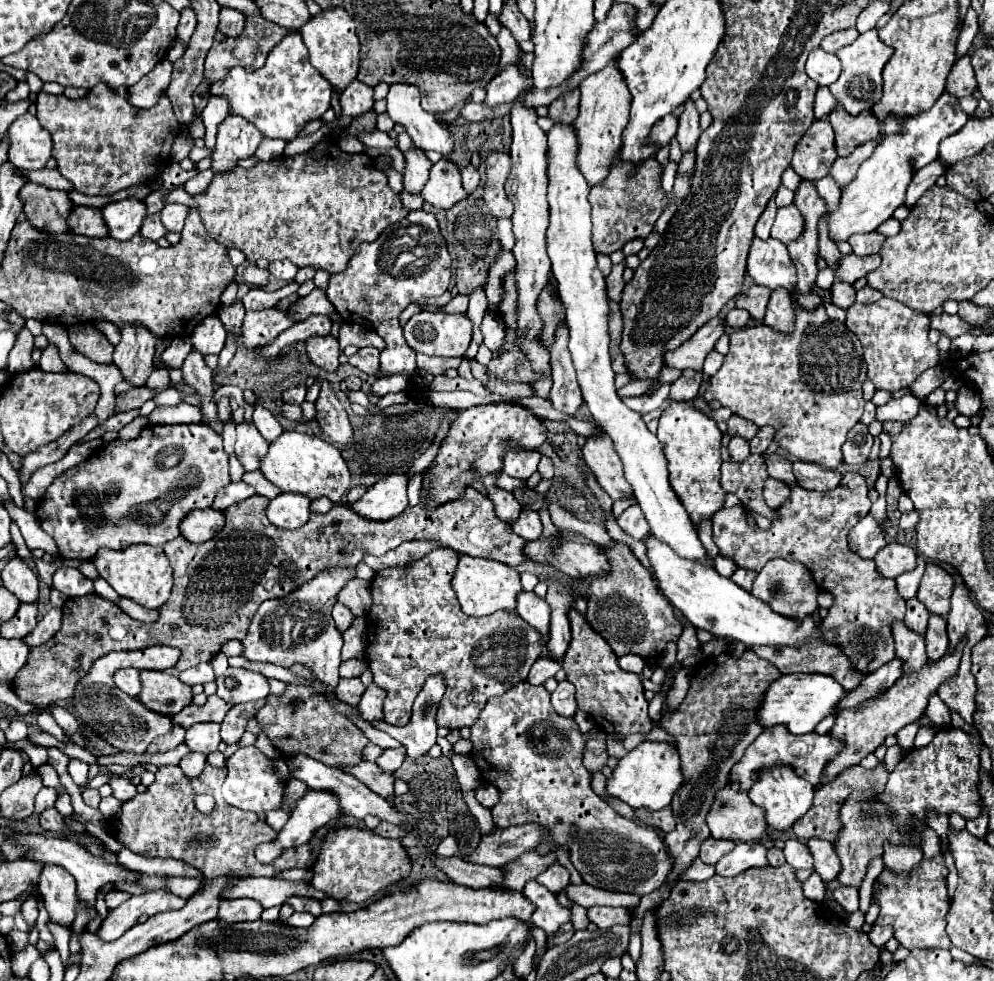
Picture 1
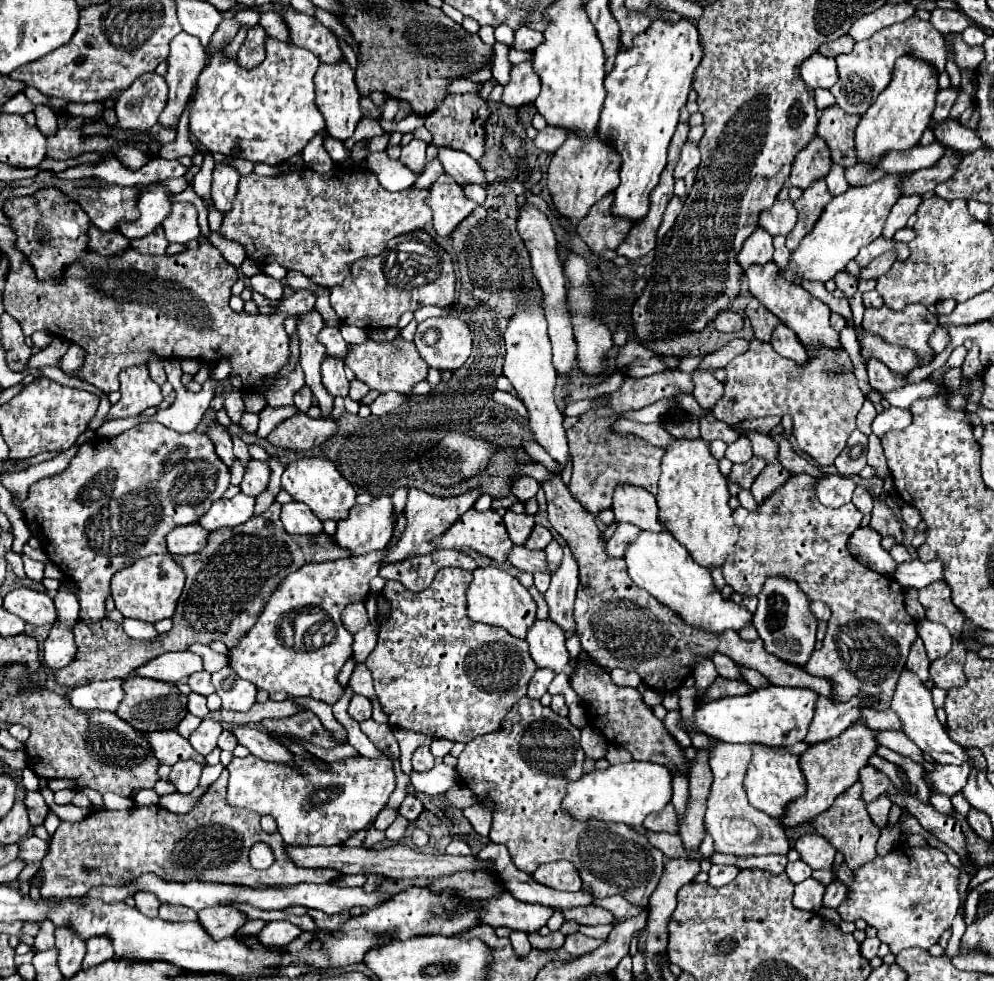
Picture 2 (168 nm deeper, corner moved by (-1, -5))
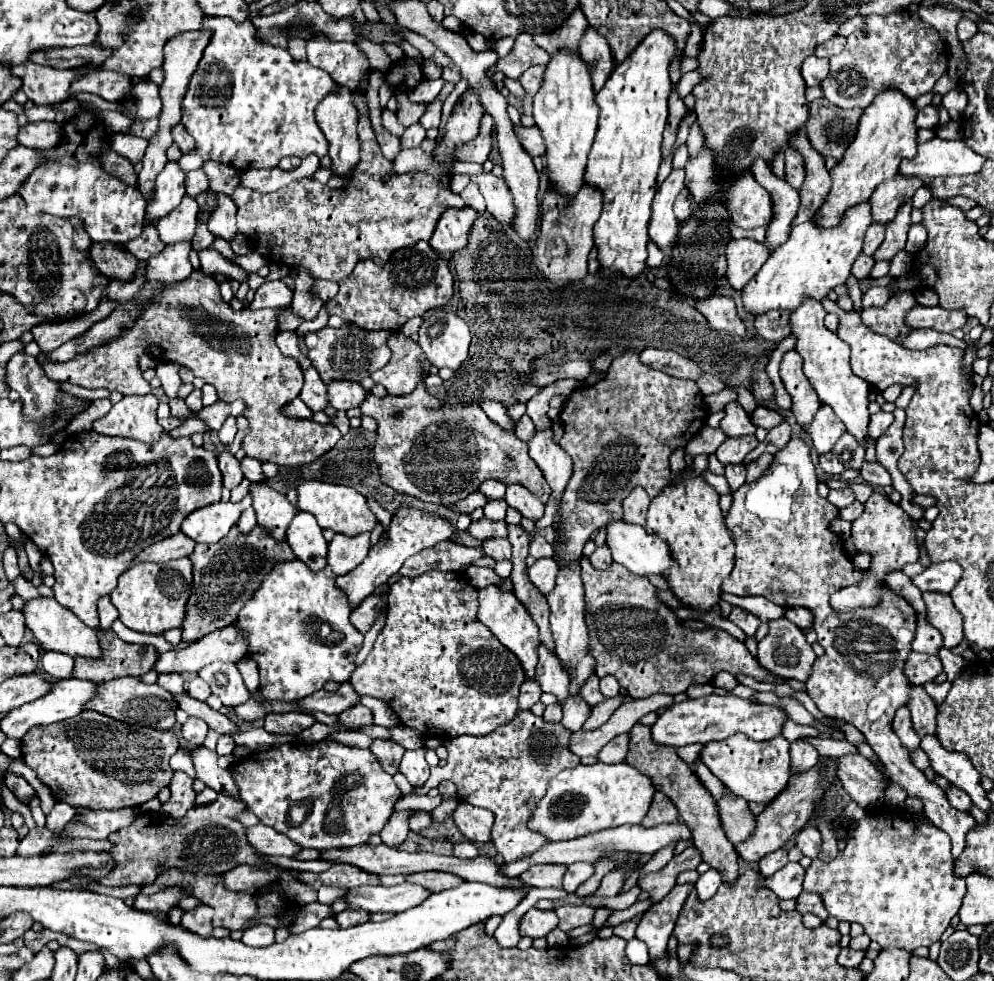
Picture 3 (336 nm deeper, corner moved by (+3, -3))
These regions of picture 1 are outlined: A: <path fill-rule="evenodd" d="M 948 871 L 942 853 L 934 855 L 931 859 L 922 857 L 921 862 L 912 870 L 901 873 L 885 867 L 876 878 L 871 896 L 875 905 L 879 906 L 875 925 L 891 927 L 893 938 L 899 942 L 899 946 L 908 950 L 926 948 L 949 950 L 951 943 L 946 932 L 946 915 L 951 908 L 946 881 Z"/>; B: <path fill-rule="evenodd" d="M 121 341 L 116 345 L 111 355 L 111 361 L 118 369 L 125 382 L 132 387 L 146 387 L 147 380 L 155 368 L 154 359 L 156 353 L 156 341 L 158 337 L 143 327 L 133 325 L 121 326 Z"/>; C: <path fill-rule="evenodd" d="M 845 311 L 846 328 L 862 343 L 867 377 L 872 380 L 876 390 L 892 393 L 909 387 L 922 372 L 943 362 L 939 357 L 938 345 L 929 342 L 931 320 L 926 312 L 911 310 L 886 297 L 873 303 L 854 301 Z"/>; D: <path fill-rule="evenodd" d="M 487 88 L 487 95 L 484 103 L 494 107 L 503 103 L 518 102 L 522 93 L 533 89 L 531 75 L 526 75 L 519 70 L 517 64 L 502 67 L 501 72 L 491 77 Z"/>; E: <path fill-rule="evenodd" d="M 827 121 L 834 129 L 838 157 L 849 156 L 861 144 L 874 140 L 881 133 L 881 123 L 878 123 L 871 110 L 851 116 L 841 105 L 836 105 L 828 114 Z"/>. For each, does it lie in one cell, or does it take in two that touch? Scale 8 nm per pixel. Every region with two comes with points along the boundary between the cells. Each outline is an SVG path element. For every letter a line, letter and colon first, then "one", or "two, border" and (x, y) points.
A: one
B: one
C: one
D: one
E: one

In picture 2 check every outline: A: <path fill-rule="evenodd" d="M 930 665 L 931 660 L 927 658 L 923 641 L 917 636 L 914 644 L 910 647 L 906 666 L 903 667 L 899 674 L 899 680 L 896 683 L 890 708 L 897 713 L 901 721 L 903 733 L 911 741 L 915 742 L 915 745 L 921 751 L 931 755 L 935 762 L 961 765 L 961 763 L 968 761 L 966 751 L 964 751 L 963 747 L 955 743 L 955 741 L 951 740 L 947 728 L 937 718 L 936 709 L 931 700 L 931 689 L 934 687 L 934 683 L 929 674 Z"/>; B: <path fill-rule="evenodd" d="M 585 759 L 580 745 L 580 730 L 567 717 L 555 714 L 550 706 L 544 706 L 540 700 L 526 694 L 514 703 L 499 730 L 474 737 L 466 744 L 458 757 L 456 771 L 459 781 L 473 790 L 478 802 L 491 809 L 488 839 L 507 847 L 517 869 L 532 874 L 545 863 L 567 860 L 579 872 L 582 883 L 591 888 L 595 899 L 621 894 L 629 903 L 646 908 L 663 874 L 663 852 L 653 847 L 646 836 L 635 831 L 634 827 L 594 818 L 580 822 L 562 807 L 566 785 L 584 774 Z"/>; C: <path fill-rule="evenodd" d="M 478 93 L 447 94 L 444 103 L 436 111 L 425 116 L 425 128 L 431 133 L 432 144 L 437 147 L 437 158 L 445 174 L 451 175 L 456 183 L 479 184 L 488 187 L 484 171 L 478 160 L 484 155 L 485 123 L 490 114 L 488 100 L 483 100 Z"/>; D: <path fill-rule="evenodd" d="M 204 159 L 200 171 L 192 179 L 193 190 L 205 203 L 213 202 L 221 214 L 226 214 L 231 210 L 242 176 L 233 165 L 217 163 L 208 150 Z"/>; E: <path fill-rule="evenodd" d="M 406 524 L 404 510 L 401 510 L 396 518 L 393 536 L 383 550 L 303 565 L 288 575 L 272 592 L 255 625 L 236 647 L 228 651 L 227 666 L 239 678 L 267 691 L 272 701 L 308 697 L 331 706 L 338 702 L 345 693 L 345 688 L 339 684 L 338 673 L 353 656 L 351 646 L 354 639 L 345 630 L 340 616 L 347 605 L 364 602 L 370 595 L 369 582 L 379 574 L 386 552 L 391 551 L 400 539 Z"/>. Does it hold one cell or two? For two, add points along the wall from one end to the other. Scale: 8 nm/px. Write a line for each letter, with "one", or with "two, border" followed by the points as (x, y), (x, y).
A: two, border (905, 666), (918, 677), (931, 688)
B: one
C: two, border (436, 146), (446, 145), (463, 150), (477, 160)
D: two, border (216, 162), (211, 171), (210, 198), (212, 201)
E: one

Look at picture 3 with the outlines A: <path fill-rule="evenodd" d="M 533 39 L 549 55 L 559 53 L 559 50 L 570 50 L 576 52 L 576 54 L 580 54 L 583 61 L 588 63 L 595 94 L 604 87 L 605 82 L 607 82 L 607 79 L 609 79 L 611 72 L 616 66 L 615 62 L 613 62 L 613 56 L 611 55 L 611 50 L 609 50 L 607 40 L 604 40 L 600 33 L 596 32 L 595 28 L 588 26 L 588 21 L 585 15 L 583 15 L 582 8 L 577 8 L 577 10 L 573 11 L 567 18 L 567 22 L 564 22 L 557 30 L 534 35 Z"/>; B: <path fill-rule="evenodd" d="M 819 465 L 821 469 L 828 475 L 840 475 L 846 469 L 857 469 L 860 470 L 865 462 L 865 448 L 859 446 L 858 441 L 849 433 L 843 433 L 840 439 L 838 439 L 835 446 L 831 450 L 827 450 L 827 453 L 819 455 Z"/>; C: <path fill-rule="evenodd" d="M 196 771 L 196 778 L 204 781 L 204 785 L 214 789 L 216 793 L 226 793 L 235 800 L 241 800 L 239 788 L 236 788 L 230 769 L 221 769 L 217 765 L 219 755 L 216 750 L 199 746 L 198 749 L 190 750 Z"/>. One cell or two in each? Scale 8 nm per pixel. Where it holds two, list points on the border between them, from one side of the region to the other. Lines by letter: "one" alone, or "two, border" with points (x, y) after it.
A: two, border (588, 26), (578, 44), (578, 51), (580, 53)
B: one
C: one

